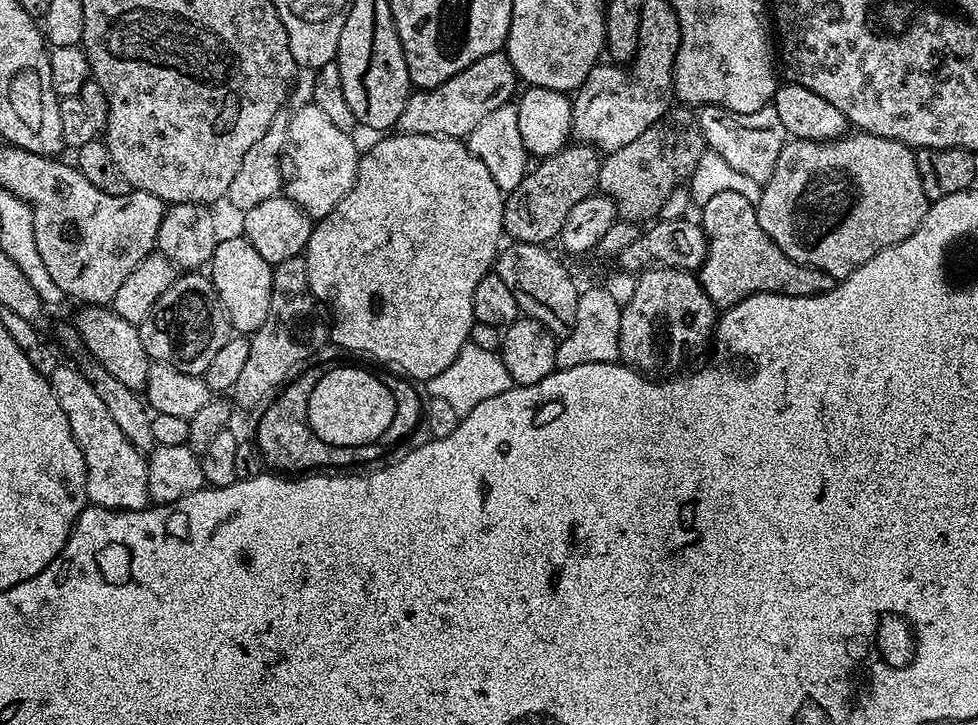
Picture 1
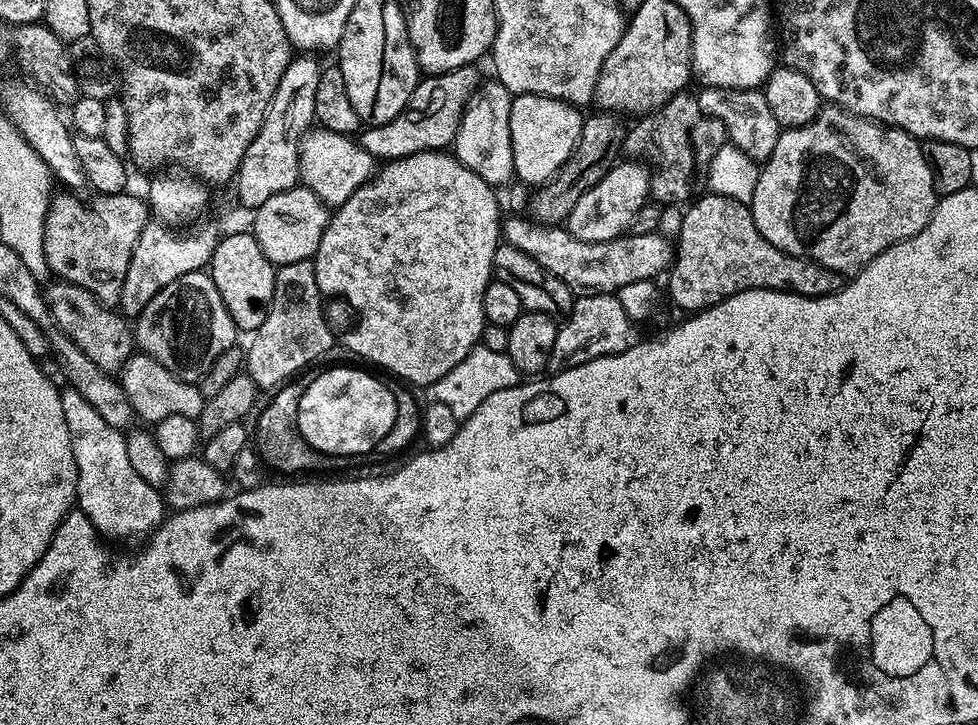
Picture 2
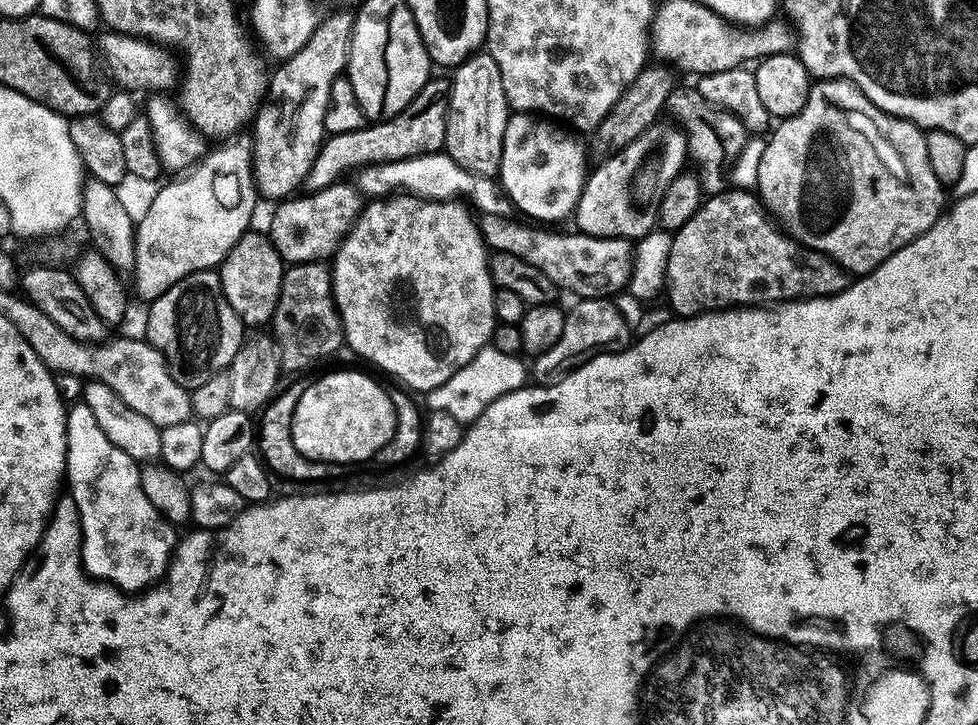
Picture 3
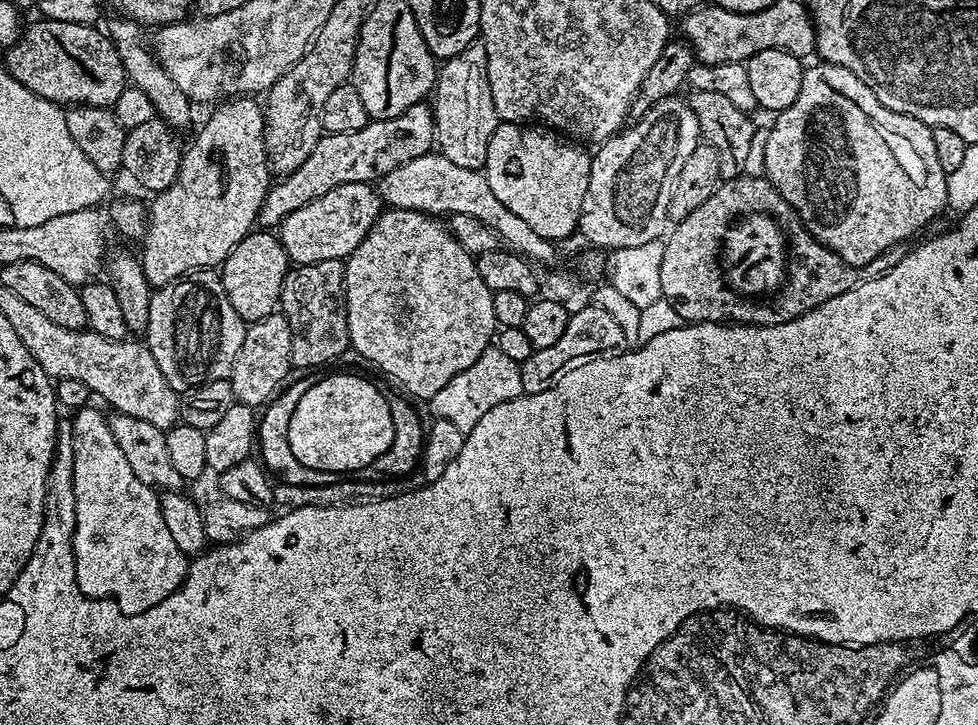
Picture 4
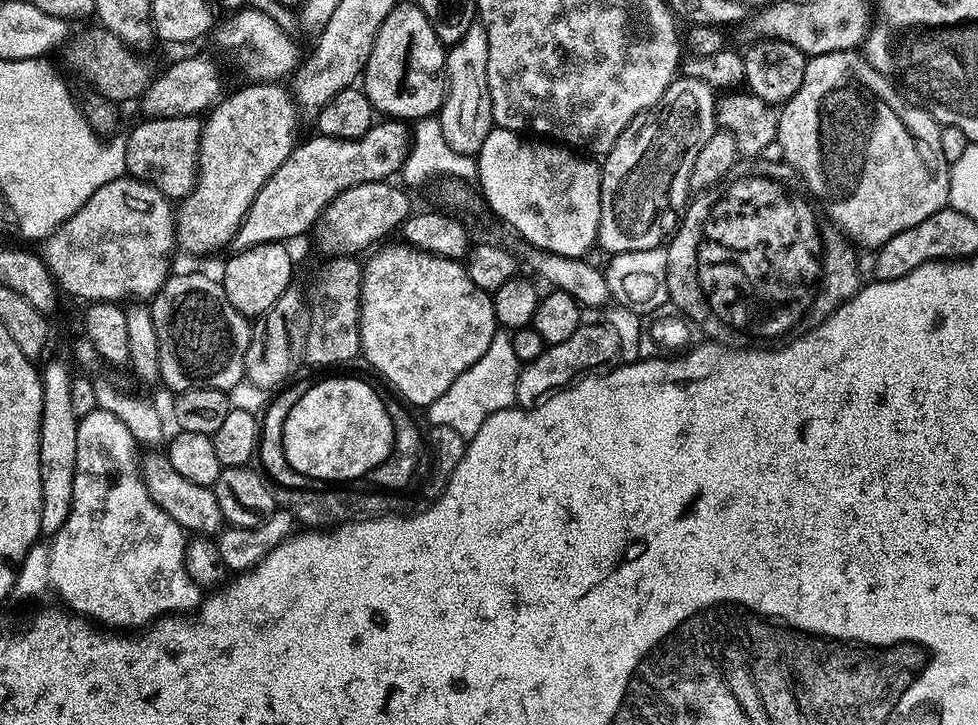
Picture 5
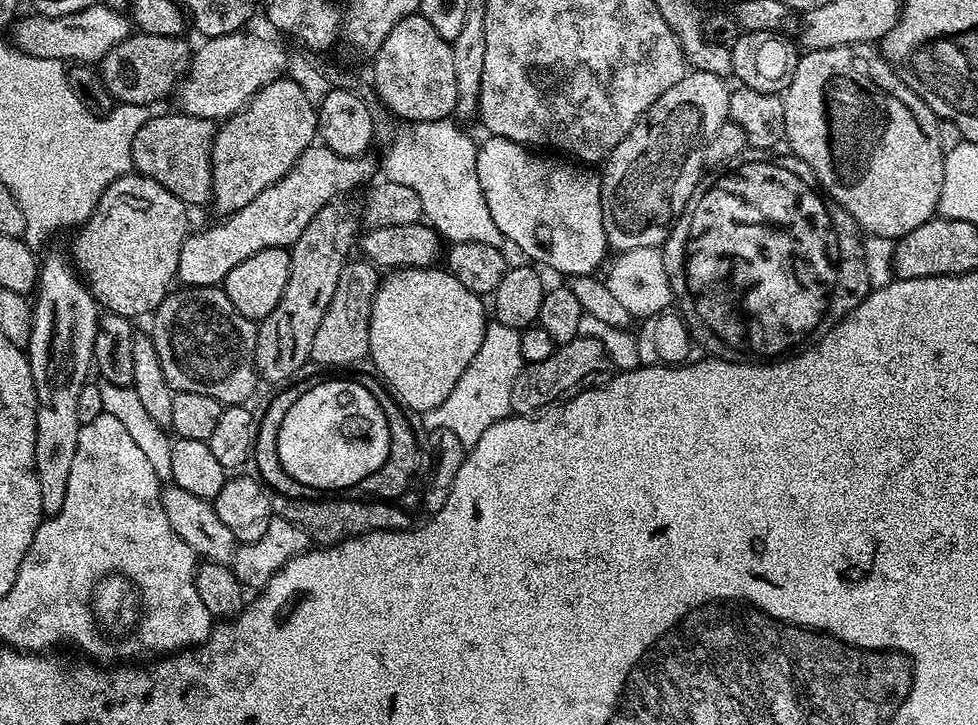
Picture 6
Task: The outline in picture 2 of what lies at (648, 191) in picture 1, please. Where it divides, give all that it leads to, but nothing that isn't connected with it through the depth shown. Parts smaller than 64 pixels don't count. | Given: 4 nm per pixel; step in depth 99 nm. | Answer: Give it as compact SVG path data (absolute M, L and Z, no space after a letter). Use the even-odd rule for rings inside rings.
M687 91L679 92L674 98L670 98L670 102L666 102L661 108L654 112L641 115L640 120L633 128L627 129L624 137L623 151L629 152L629 157L644 158L640 156L653 156L656 159L656 172L650 176L650 196L657 205L672 206L676 200L687 201L688 195L692 192L692 183L700 184L700 186L708 183L708 167L714 158L714 154L718 149L726 143L724 135L724 127L720 120L715 120L713 116L704 116L702 110L698 106L695 95L689 94Z

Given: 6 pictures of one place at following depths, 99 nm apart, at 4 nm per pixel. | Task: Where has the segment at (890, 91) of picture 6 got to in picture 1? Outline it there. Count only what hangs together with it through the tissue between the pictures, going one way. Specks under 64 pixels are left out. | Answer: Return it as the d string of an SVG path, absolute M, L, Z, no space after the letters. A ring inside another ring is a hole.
M856 130L851 134L841 136L839 140L789 139L785 143L782 154L778 154L778 166L774 166L774 174L770 174L770 178L762 185L760 200L755 206L762 230L766 230L766 234L789 258L799 264L822 270L839 282L845 280L850 274L854 274L854 270L858 270L858 266L870 262L870 258L874 258L874 254L910 238L910 234L914 234L914 230L918 230L922 218L928 213L929 203L926 198L926 190L922 190L922 178L918 178L915 151L897 140Z

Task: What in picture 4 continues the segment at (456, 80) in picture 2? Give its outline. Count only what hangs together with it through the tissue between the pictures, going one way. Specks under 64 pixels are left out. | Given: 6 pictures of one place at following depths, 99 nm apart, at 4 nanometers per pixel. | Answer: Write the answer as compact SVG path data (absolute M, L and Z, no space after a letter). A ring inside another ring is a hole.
M421 102L389 120L372 120L362 126L362 130L354 130L354 134L321 135L318 146L310 150L310 158L306 158L294 174L279 177L269 187L268 196L260 208L259 223L265 229L275 229L286 217L294 214L294 210L306 206L314 198L322 198L322 194L326 194L326 190L334 190L334 186L346 182L376 182L390 174L390 170L414 158L429 155L436 139L432 113L433 109L427 103Z

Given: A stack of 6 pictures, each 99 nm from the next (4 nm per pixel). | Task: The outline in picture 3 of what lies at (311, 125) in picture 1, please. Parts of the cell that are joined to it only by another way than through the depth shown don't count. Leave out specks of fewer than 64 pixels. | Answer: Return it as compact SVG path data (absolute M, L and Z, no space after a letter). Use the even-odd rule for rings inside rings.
M447 154L415 156L409 160L399 160L398 162L369 164L360 168L355 175L355 187L364 198L387 198L401 192L423 196L425 199L431 200L467 198L471 207L473 209L480 208L479 211L483 214L506 216L513 211L512 201L504 195L504 189L493 177L476 176L472 172L467 172Z

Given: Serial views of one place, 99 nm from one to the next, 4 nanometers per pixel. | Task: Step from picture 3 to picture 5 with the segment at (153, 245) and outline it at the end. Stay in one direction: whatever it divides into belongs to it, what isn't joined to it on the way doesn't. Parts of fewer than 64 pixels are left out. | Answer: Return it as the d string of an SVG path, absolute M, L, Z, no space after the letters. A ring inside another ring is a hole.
M248 82L237 92L225 95L207 113L200 130L200 157L196 171L196 184L189 196L179 201L174 212L176 222L176 244L186 251L200 256L203 252L216 252L223 244L233 243L244 215L250 210L258 190L266 186L266 182L286 162L292 149L298 143L296 137L296 116L298 109L287 87L276 82Z

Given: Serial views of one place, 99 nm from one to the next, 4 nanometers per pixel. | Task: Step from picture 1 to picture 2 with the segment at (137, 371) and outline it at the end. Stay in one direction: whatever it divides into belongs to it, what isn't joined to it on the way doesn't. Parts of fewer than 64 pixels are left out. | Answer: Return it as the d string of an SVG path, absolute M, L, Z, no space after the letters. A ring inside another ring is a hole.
M56 278L44 288L44 298L56 326L71 338L82 354L86 354L86 358L90 358L90 362L98 362L102 370L110 374L119 373L124 363L134 355L134 332L129 321L119 311L95 300L82 290L82 286Z

